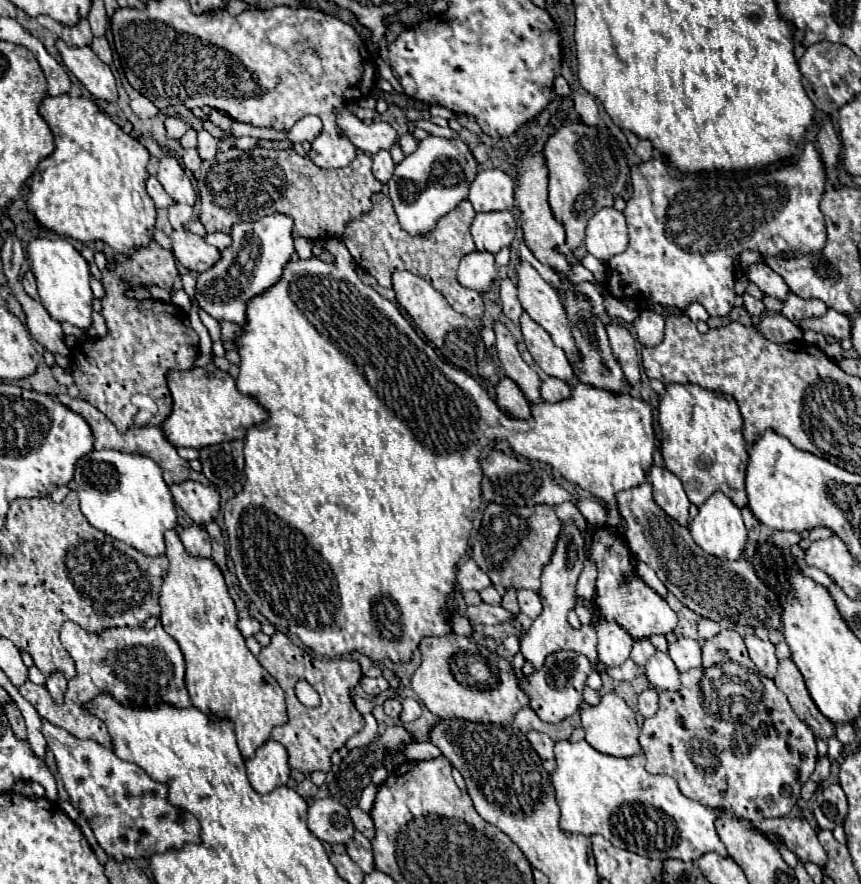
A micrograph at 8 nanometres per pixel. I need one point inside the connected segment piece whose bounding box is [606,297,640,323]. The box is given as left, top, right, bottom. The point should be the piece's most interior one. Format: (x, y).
(613, 306)

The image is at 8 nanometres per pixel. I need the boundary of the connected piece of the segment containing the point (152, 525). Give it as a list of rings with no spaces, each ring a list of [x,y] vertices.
[[[118,449],[90,451],[86,457],[78,459],[74,483],[80,497],[80,509],[92,527],[150,557],[166,551],[164,531],[178,527],[174,499],[162,479],[160,467],[150,457]]]

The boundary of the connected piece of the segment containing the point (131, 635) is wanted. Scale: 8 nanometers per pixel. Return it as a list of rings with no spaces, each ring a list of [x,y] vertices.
[[[66,621],[60,629],[60,641],[76,661],[78,671],[78,675],[68,681],[64,705],[56,705],[48,695],[48,689],[34,685],[32,681],[26,681],[24,687],[20,687],[18,691],[36,707],[40,717],[66,729],[78,739],[92,739],[108,749],[112,747],[106,725],[82,709],[82,705],[86,701],[92,701],[98,693],[110,693],[114,699],[122,703],[142,703],[150,707],[158,703],[170,703],[174,707],[192,705],[184,683],[186,661],[182,657],[178,643],[162,629],[160,623],[154,629],[118,627],[92,635],[86,633],[80,625]]]

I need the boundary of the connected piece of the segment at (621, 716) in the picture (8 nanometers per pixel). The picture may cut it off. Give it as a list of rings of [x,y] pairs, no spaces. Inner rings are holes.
[[[604,693],[600,695],[598,705],[584,705],[582,707],[582,727],[586,731],[586,741],[600,753],[612,755],[612,757],[632,757],[640,753],[638,733],[640,727],[636,723],[634,711],[624,703],[622,697],[616,693]]]

